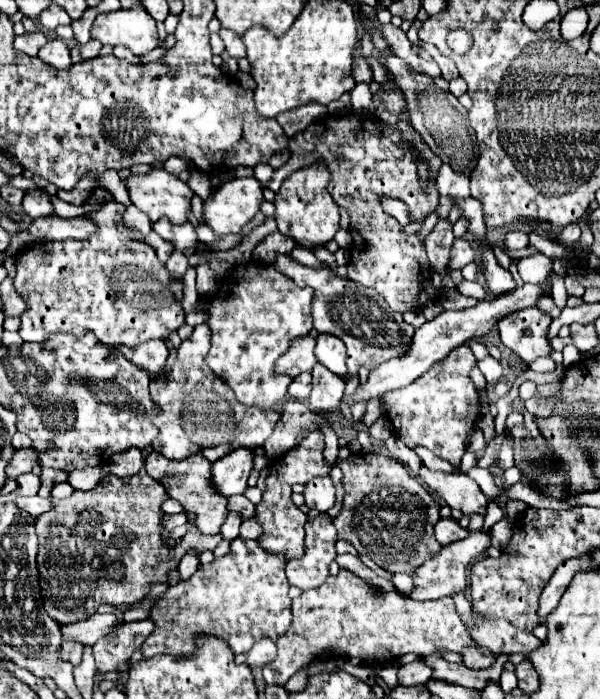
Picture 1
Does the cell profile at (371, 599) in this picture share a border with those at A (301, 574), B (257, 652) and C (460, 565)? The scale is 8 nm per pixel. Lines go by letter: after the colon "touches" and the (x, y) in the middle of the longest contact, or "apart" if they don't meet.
A: touches (317, 586)
B: touches (275, 655)
C: touches (428, 600)

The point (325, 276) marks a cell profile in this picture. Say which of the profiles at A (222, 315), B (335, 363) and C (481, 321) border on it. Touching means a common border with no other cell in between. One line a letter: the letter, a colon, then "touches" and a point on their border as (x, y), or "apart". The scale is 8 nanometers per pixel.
A: touches (298, 286)
B: touches (344, 347)
C: touches (396, 356)

